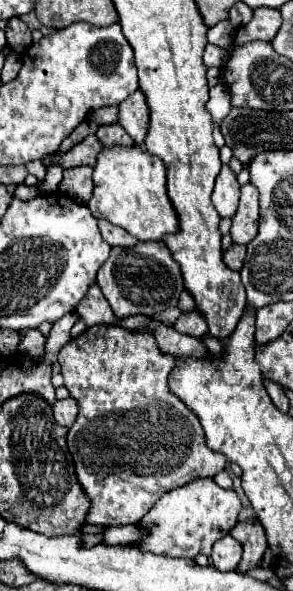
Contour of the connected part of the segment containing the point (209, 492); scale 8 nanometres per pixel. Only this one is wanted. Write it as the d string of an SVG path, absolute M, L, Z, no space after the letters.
M195 478L187 486L179 486L163 494L155 506L137 524L145 530L143 540L133 544L141 552L163 554L171 558L195 558L197 554L211 556L213 544L227 536L239 522L241 500L235 490L221 488L213 478Z

